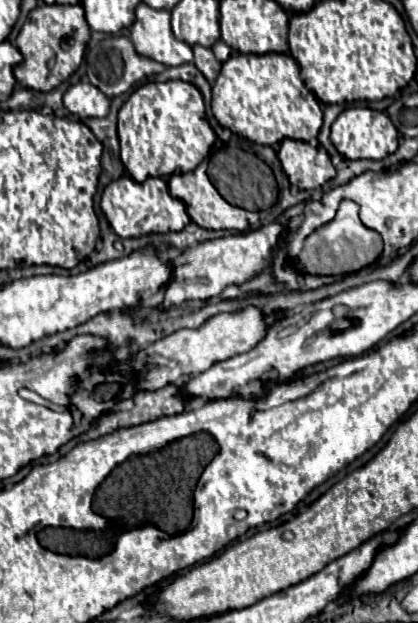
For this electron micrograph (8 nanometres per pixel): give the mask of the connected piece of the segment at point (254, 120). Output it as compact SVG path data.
M232 54L212 86L212 114L234 134L264 146L276 146L284 138L312 140L322 128L322 108L304 86L298 62L288 54Z

